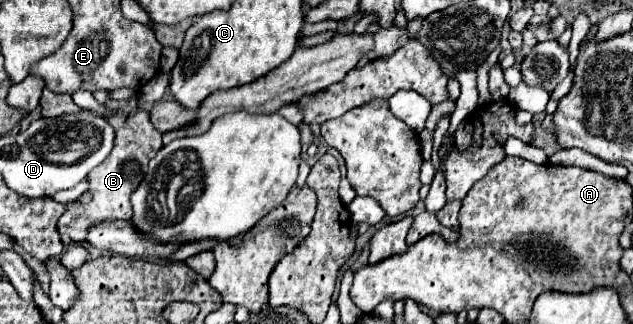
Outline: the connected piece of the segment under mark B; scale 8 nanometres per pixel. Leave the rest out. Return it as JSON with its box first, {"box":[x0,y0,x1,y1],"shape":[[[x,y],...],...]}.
{"box":[59,106,161,242],"shape":[[[121,106],[115,116],[109,118],[111,126],[115,128],[115,146],[107,160],[103,160],[97,168],[89,172],[89,190],[93,194],[93,200],[89,204],[73,202],[71,208],[59,218],[59,232],[67,234],[75,242],[83,242],[89,234],[91,226],[109,222],[109,220],[129,220],[133,216],[131,208],[131,194],[139,188],[141,180],[147,172],[149,152],[159,150],[161,144],[161,132],[155,130],[155,126],[149,120],[149,112],[137,106]]]}

